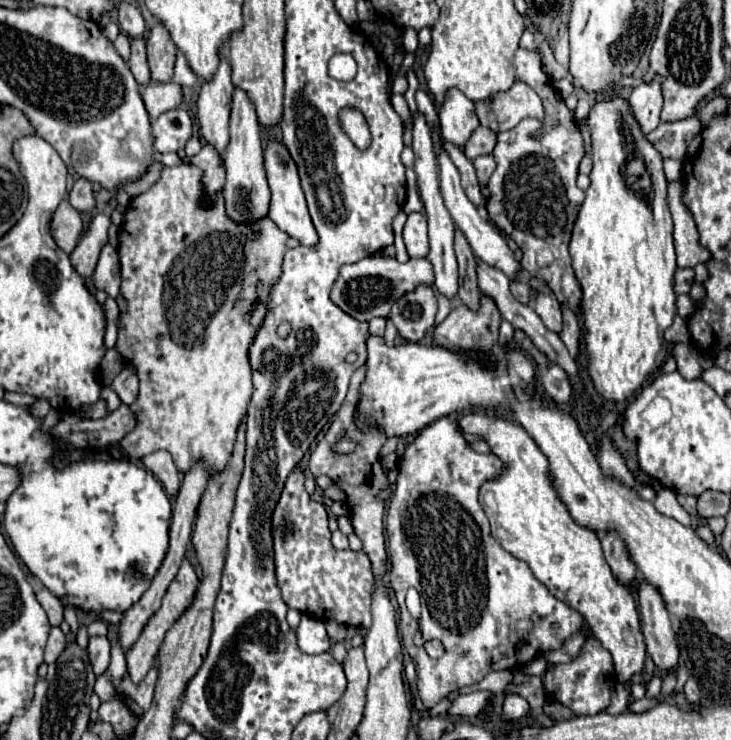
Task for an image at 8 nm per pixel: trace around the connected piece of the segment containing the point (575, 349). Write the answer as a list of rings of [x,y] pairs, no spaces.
[[[562,307],[562,315],[564,315],[564,329],[560,331],[560,339],[568,347],[570,355],[574,359],[578,359],[578,355],[580,355],[580,335],[582,335],[580,325],[578,325],[578,317],[566,307]]]

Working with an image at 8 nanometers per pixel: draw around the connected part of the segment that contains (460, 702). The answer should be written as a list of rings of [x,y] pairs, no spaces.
[[[476,691],[476,693],[470,693],[470,695],[458,695],[452,701],[452,705],[448,709],[448,715],[472,719],[480,713],[480,709],[484,707],[484,703],[488,703],[488,699],[492,699],[490,691]]]

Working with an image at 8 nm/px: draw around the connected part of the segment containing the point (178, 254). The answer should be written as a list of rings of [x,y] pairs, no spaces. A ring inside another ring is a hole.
[[[176,165],[176,167],[164,167],[160,181],[148,189],[146,193],[134,197],[126,209],[126,223],[120,229],[120,265],[122,265],[122,295],[128,303],[128,315],[120,317],[118,323],[118,341],[116,347],[122,353],[126,363],[132,363],[138,371],[138,379],[140,379],[140,393],[138,399],[134,401],[134,405],[130,407],[136,417],[138,417],[138,425],[132,433],[128,433],[120,445],[122,449],[130,455],[130,457],[144,457],[150,455],[158,449],[164,449],[172,455],[174,465],[184,473],[188,471],[198,459],[204,459],[208,465],[208,471],[222,471],[232,455],[232,447],[234,447],[234,439],[236,439],[236,429],[242,423],[242,419],[246,417],[246,407],[250,403],[250,395],[252,395],[252,369],[250,369],[250,357],[248,357],[248,349],[258,333],[258,327],[264,323],[266,315],[268,315],[268,301],[270,301],[270,291],[272,287],[278,283],[280,279],[280,271],[282,271],[282,259],[286,253],[286,241],[288,235],[270,219],[270,217],[260,217],[258,221],[252,223],[236,223],[226,215],[226,207],[224,207],[224,191],[218,191],[214,195],[208,197],[208,205],[204,205],[206,201],[206,191],[204,191],[204,183],[202,183],[202,169],[198,169],[196,165]]]

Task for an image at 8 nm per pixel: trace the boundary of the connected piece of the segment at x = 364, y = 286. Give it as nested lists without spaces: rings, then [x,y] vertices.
[[[368,257],[360,263],[344,265],[340,269],[336,287],[332,291],[332,301],[348,311],[348,315],[370,321],[374,317],[386,317],[392,309],[392,305],[406,293],[412,293],[418,285],[432,285],[434,283],[434,269],[428,259],[408,259],[406,263],[400,263],[396,259],[382,259],[382,257]]]

